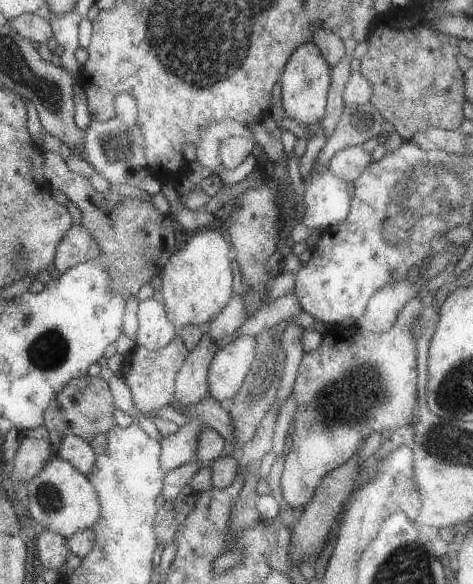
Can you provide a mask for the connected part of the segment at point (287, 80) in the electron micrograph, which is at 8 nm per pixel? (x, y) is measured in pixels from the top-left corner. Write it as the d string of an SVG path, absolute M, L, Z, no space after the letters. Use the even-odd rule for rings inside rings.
M314 42L302 44L292 52L278 82L282 88L280 106L286 114L286 118L294 120L294 124L300 124L302 128L308 128L310 124L320 124L324 120L326 98L328 98L328 90L330 90L330 66L322 58L320 48Z

